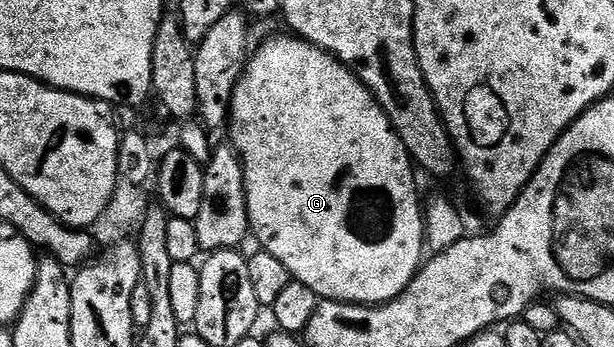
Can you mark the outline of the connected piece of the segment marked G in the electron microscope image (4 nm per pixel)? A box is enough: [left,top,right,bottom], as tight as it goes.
[230,35,426,305]

